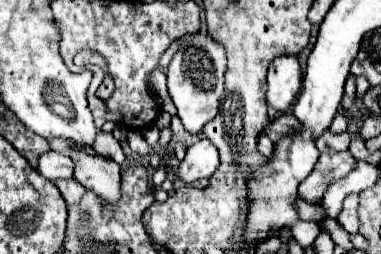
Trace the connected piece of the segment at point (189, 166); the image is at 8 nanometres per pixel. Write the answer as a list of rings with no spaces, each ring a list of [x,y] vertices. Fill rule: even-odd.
[[[202,138],[186,150],[186,158],[178,168],[178,176],[182,182],[190,184],[202,178],[210,178],[216,172],[218,164],[220,160],[216,146],[208,138]]]

